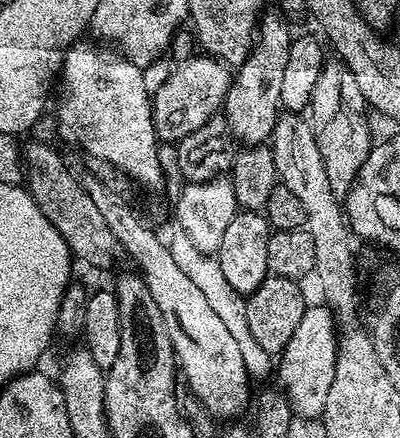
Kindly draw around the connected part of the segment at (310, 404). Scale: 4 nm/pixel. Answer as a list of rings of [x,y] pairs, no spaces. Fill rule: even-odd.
[[[307,305],[304,316],[300,316],[300,325],[292,332],[292,340],[280,351],[282,358],[278,362],[278,378],[282,381],[281,389],[290,404],[291,411],[302,418],[321,419],[324,404],[328,404],[328,388],[332,388],[332,376],[336,372],[336,356],[338,355],[339,331],[336,329],[336,319],[325,305]]]

